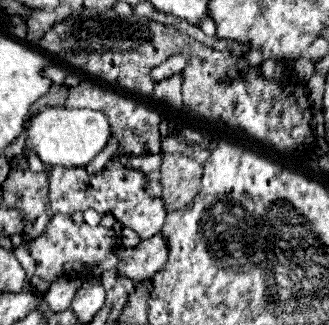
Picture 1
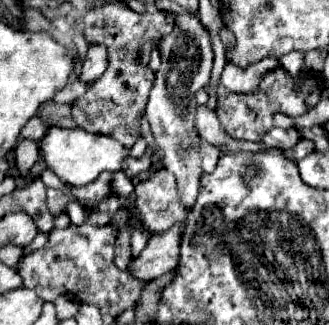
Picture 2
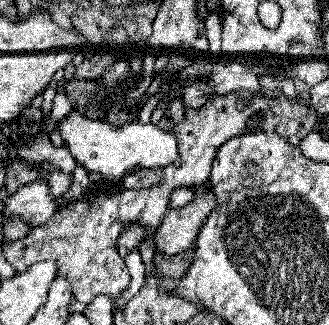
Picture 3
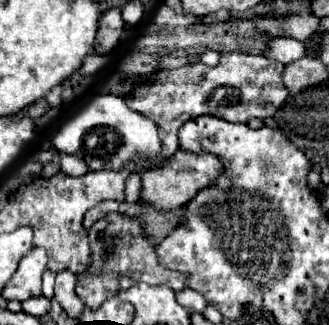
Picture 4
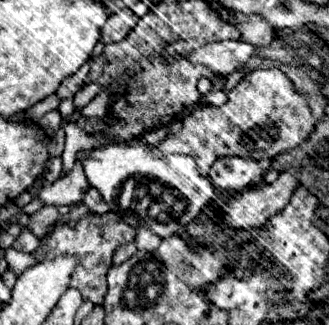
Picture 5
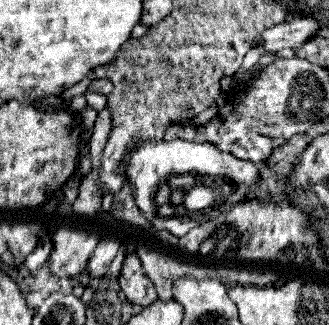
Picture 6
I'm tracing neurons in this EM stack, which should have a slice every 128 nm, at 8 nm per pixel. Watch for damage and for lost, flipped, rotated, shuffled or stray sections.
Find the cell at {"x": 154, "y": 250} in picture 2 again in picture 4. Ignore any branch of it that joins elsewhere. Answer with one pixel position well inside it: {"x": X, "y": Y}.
{"x": 170, "y": 188}

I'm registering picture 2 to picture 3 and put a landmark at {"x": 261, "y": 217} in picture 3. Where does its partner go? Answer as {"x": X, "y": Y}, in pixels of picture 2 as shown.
{"x": 261, "y": 229}

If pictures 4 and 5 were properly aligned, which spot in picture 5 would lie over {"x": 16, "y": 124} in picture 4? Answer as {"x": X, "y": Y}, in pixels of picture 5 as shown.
{"x": 7, "y": 137}

